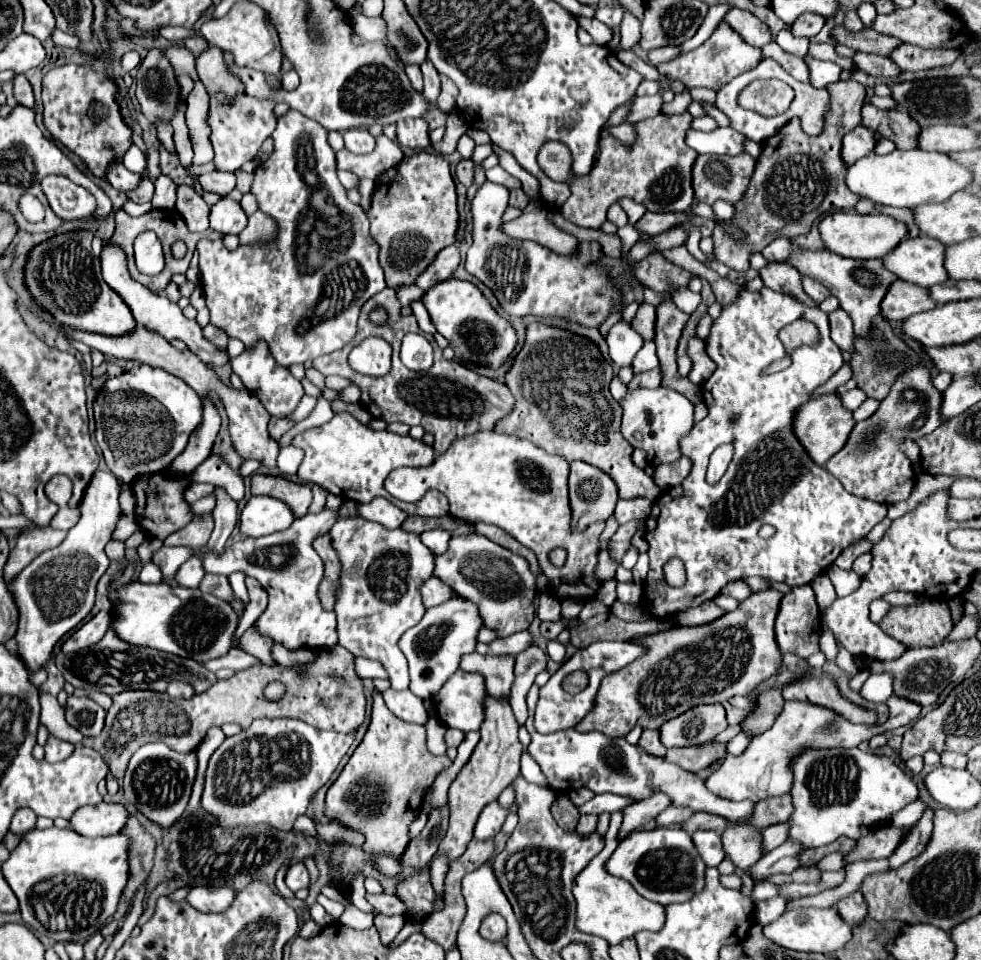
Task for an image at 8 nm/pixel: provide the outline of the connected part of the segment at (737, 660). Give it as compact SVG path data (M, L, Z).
M775 589L759 591L759 593L753 593L749 599L741 601L739 609L725 613L721 619L717 619L717 621L713 621L713 623L709 623L709 625L701 625L701 627L673 627L673 629L669 629L669 631L663 631L663 633L655 633L655 635L651 635L651 637L645 637L645 639L639 641L639 643L649 645L649 653L647 653L645 657L639 657L637 661L633 661L633 665L627 665L625 669L621 669L621 671L617 671L617 673L605 677L605 681L601 683L601 689L599 689L599 693L597 693L595 709L593 709L581 723L577 723L575 729L581 731L581 733L587 733L587 731L601 731L601 733L607 735L607 737L625 737L625 735L627 735L633 727L637 727L637 725L639 725L641 729L661 729L663 723L667 723L667 721L679 717L681 713L685 713L687 709L697 707L697 705L705 705L705 703L725 703L725 701L729 701L733 695L743 695L743 697L753 695L755 689L757 689L765 679L769 679L769 677L773 675L773 671L775 671L775 667L777 667L777 661L781 659L781 653L779 653L779 649L777 649L777 643L775 643L775 635L773 635L773 633L775 633L775 631L773 631L773 623L775 623L775 615L777 615L777 611L779 611L781 597L783 597L783 593L779 593L779 591L775 591Z

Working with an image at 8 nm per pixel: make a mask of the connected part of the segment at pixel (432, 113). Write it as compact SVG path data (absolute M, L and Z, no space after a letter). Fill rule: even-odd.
M430 104L429 112L424 115L424 119L429 125L429 130L444 126L447 119L447 114L441 111L435 104Z

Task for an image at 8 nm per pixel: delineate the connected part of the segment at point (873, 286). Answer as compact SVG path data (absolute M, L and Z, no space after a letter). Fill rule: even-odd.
M779 237L777 241L769 243L761 255L767 261L789 261L801 275L807 275L815 281L819 281L821 285L825 285L837 299L841 309L845 309L849 313L849 317L853 319L855 325L855 333L857 335L867 335L865 329L869 329L869 321L873 321L873 317L879 313L879 305L885 297L885 293L889 291L891 283L897 279L889 269L885 269L883 259L847 259L841 257L837 253L831 253L829 249L825 249L825 253L797 253L797 257L793 257L791 253L793 243L787 237ZM863 267L865 267L865 275L863 275Z

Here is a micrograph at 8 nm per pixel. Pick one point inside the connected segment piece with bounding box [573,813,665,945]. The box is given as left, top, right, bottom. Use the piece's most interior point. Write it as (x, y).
(607, 906)

